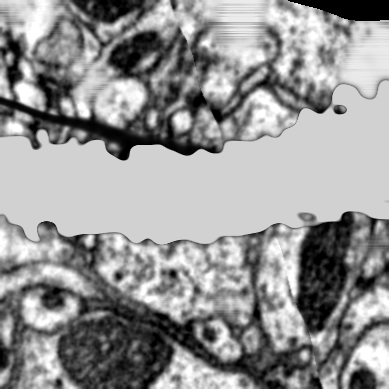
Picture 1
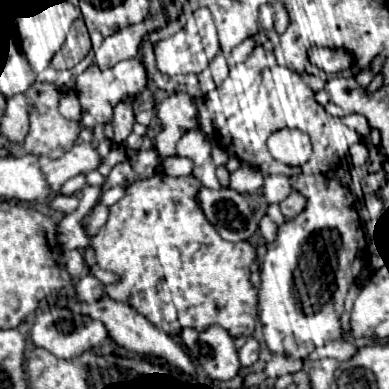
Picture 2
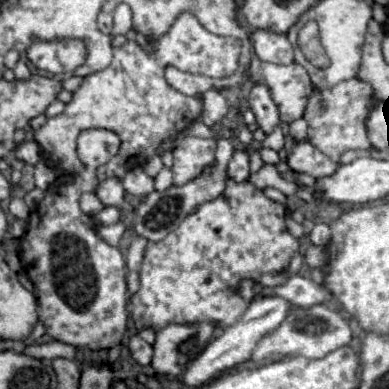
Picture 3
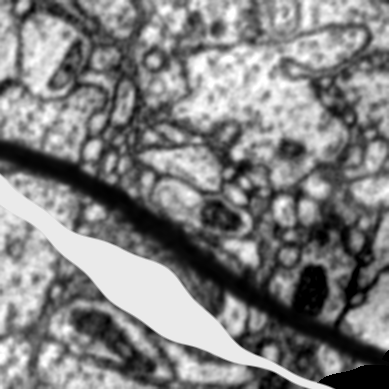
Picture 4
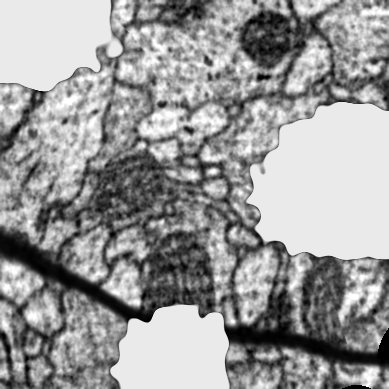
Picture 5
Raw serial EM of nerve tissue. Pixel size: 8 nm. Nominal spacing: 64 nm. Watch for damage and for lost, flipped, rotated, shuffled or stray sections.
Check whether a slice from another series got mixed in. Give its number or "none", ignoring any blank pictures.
5

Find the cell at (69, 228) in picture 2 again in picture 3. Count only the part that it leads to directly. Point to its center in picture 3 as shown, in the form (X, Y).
(320, 236)

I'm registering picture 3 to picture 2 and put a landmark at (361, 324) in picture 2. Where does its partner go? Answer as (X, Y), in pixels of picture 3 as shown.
(27, 324)

